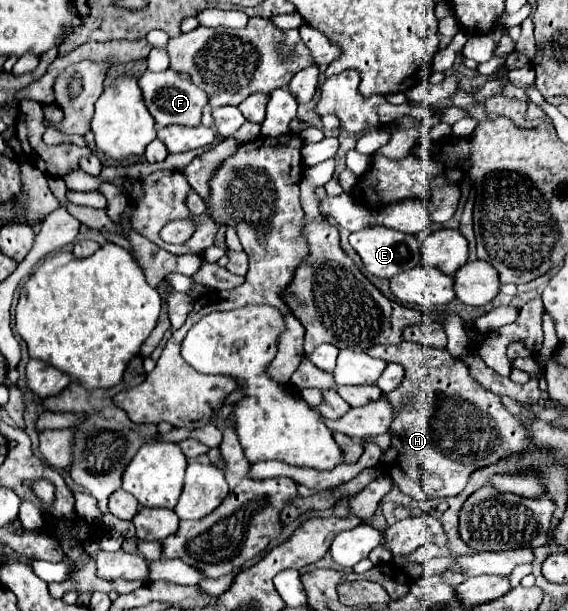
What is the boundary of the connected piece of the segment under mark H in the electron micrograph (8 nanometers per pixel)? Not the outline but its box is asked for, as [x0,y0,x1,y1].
[369,340,529,500]

